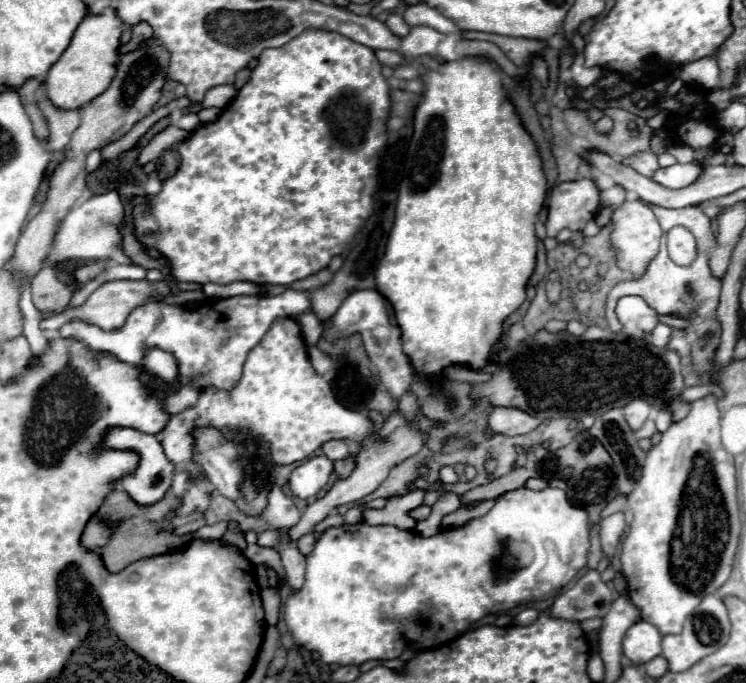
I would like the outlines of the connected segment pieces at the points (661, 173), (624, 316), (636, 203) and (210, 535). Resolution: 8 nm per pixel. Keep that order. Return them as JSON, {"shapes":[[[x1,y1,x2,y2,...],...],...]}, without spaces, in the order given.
{"shapes":[[[692,162,692,164,674,164,670,168,658,168,652,180,666,188,684,188,690,186,700,174,702,174,702,164]],[[638,296,620,298,616,314,622,324,636,324,644,334,650,334,658,324,656,312,652,312,652,308,648,308,648,304,644,304]],[[626,200,620,206,620,220,614,220,614,226,610,230,610,242,612,242,612,250,616,252,616,264,620,270,628,270,632,272,634,278,640,278,646,268,648,262,652,258,656,258,658,254,658,246,660,246,660,238,662,238,662,228,652,212,652,208,648,204,644,204,642,200]],[[218,522,218,524,212,524,212,526,202,526,200,530,194,532,194,538,202,538,202,540,218,540,226,534,228,530,228,522]]]}

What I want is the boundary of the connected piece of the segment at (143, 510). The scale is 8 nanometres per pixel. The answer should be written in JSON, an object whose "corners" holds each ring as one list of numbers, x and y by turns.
{"corners":[[112,490,104,504,100,506,98,514,96,516,102,516,106,518,108,522,112,524,118,524,120,522,120,528,114,532,114,536,110,538,110,542,102,548,102,558,104,558,104,564,110,572,120,572,124,570,130,562,134,560,140,560,140,558,146,558,146,556,154,556,154,554,164,554,164,552,170,552,170,550,176,550,184,544,190,542,190,534,184,534,184,536,176,536,172,532,172,528,166,528,162,526,166,520,168,520,168,514,174,512,178,506,182,504,180,498,176,498,172,492,168,492,160,502,156,504,150,504,150,506,140,506,136,504,124,490]]}

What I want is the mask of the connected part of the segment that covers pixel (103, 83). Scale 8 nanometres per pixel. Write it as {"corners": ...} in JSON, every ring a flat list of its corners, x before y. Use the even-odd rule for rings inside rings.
{"corners":[[106,8,100,14,88,14,82,20,72,36,70,46,64,50,60,60,50,68,44,78,46,94,56,108,78,110,108,88,112,76,116,74,116,48,120,46,120,36,124,28,126,26,116,20,116,12,112,8]]}

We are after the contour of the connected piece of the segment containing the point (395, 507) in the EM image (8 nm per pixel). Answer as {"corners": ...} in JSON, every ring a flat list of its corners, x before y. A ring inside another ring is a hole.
{"corners":[[412,490,402,496,390,496,386,498,384,508,364,510,364,520,368,524,392,524,402,530,414,530,416,520,410,516,410,512,418,508,422,500,424,500,424,490]]}

